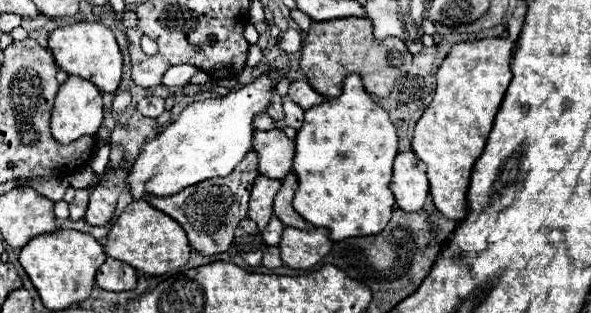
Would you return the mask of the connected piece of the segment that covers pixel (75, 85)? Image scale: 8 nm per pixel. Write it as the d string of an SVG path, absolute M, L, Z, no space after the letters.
M69 76L55 98L55 106L53 106L53 114L51 114L51 134L55 140L59 140L61 144L69 144L85 134L95 136L95 132L101 128L103 122L103 98L101 98L101 90L83 78L77 76Z

